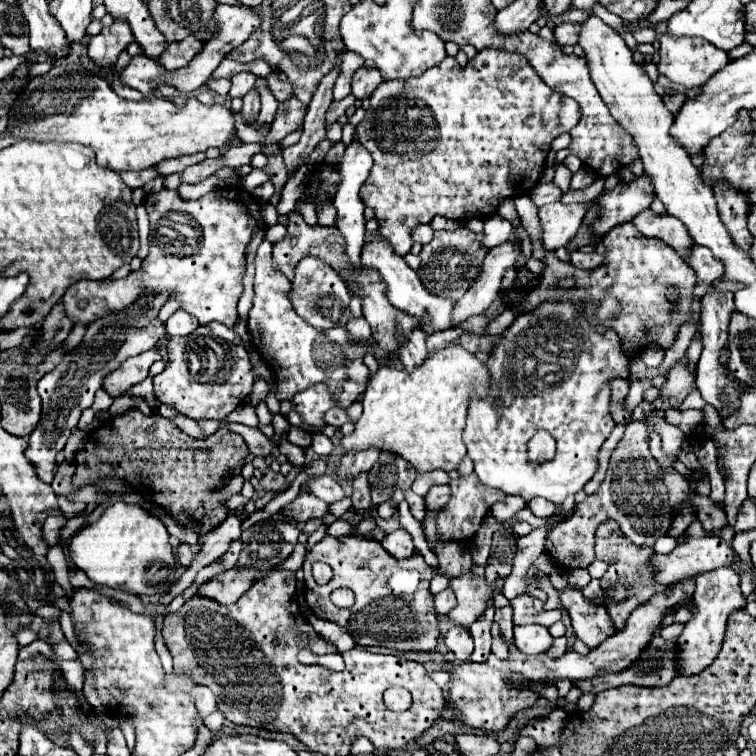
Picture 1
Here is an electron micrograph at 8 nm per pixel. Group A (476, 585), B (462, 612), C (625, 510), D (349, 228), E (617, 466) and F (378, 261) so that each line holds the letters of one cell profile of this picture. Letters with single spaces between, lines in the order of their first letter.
A B
C E
D
F

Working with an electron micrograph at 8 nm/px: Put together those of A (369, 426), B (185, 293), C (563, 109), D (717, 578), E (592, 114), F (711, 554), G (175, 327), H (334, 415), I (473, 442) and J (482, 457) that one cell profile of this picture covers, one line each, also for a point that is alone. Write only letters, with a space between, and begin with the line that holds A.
A
B
C
D
E
F
G
H
I J

